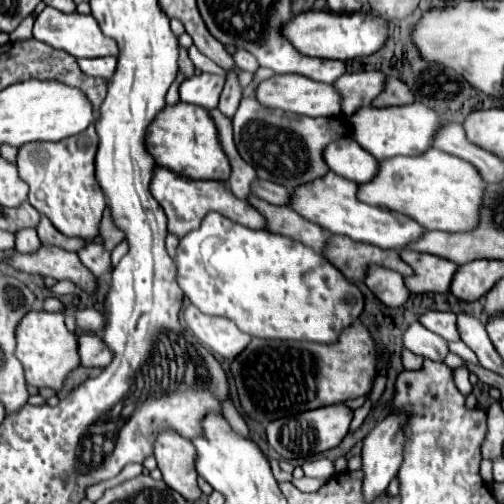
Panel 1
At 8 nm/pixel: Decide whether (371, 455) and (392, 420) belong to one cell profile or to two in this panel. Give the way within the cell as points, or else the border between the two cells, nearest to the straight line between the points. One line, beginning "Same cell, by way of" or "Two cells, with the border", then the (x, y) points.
Same cell, by way of (376, 453)

